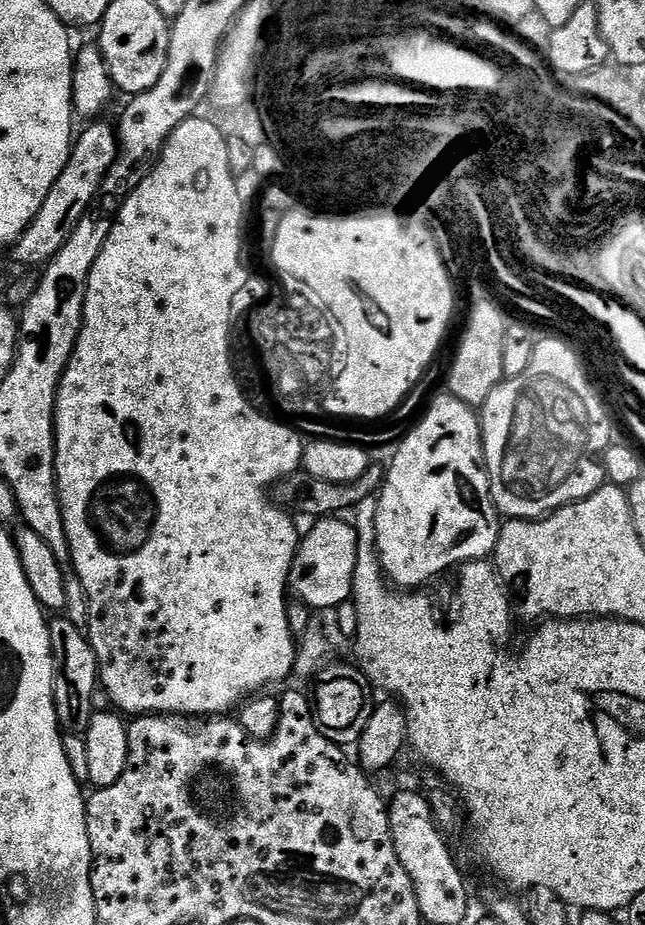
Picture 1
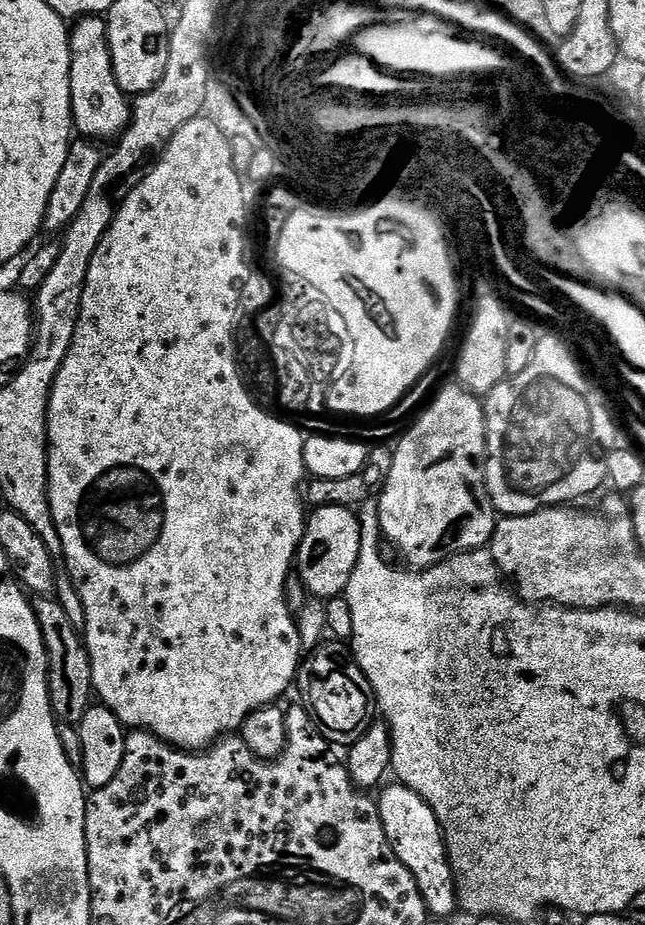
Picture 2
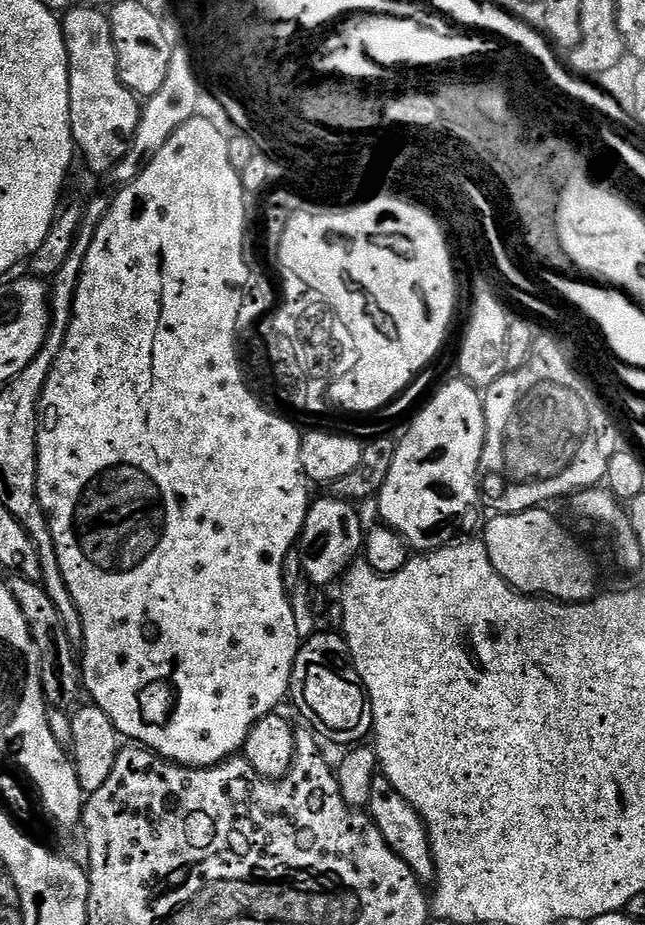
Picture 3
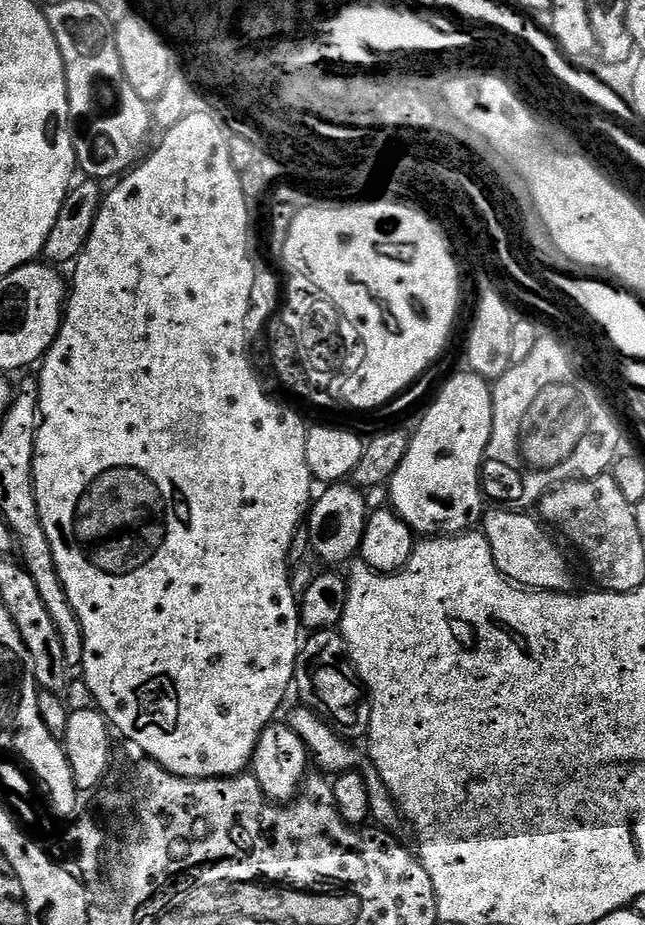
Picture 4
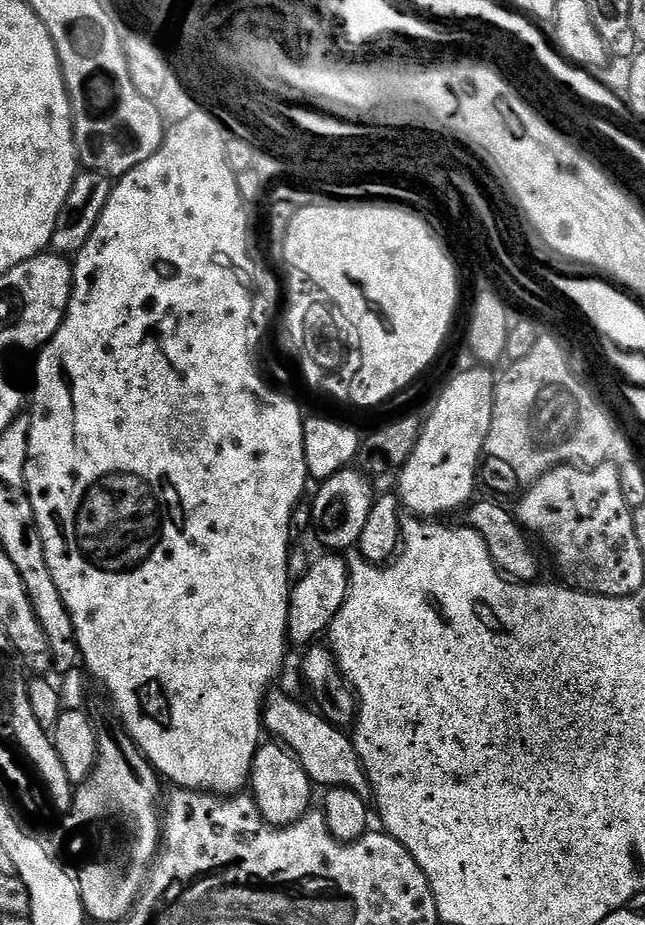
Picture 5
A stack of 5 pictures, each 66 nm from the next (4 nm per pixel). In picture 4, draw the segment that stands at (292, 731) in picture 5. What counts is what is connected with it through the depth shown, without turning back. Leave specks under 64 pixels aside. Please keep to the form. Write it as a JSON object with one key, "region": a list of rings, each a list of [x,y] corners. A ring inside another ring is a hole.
{"region":[[[297,706],[292,713],[286,717],[286,723],[292,728],[294,734],[298,736],[304,743],[305,748],[308,750],[311,763],[316,764],[321,773],[339,774],[341,772],[355,772],[362,769],[362,775],[366,782],[366,790],[368,791],[368,797],[370,798],[370,806],[368,808],[368,815],[373,825],[379,826],[384,829],[385,832],[391,832],[393,834],[399,833],[402,817],[400,812],[396,809],[396,803],[394,802],[392,795],[386,790],[386,784],[382,782],[382,778],[378,774],[378,770],[372,765],[371,762],[366,763],[366,756],[363,751],[360,752],[343,736],[340,736],[330,726],[322,720],[321,717],[315,715],[311,709],[305,706]]]}

